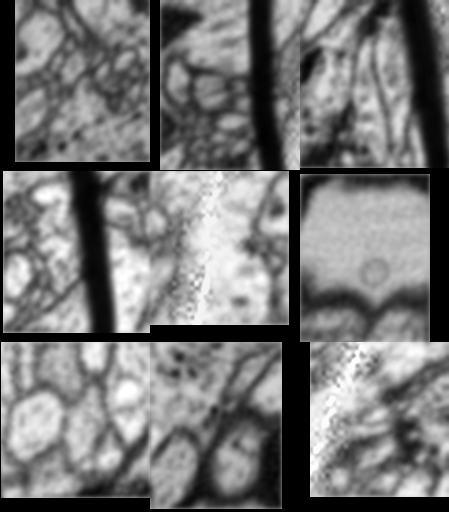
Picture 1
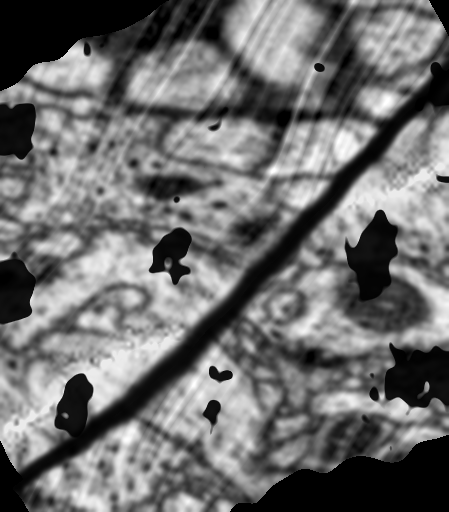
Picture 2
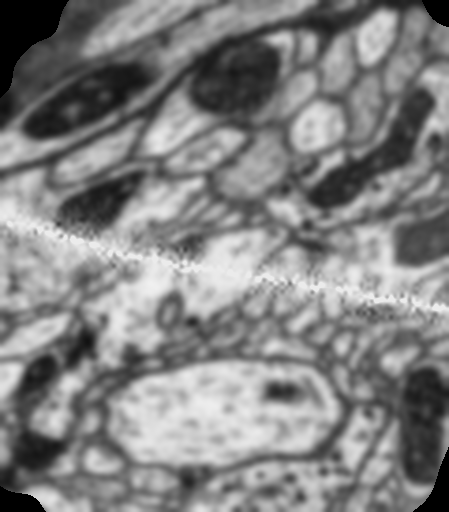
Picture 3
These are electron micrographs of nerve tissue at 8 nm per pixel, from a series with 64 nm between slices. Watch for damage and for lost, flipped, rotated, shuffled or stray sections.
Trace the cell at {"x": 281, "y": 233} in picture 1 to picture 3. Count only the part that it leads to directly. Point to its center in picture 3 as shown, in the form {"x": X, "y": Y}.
{"x": 1, "y": 386}

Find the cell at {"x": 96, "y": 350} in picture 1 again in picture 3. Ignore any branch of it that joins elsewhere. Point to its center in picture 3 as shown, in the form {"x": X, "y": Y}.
{"x": 211, "y": 149}

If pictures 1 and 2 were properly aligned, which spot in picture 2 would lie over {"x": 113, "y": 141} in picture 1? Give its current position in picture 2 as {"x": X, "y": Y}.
{"x": 65, "y": 151}

